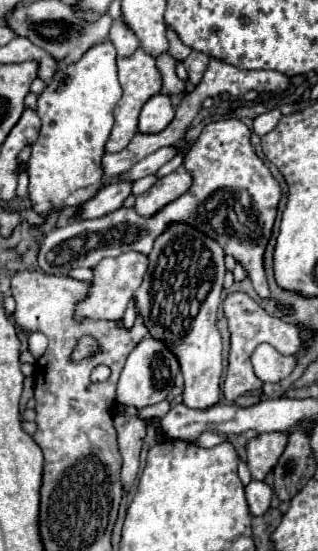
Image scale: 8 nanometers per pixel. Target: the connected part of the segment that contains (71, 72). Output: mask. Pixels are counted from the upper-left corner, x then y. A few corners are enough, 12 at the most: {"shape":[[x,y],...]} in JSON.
{"shape":[[110,41],[38,95],[28,163],[48,233],[100,191],[122,89]]}

